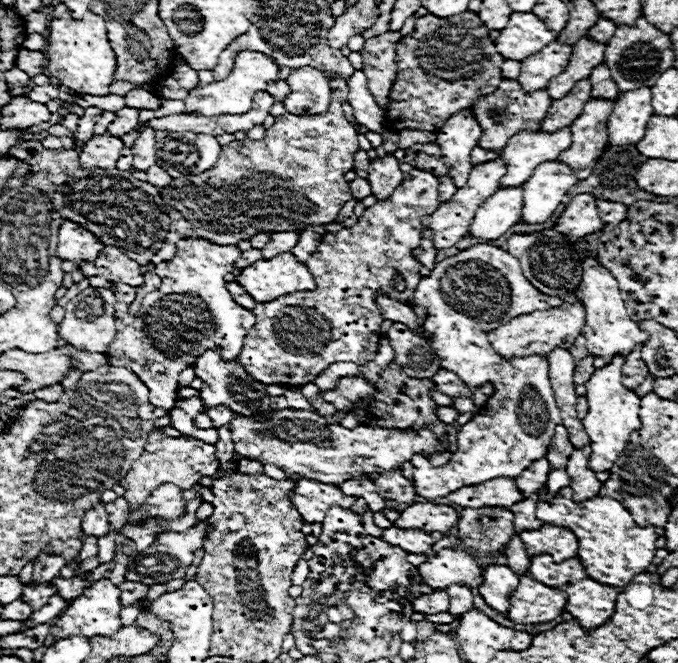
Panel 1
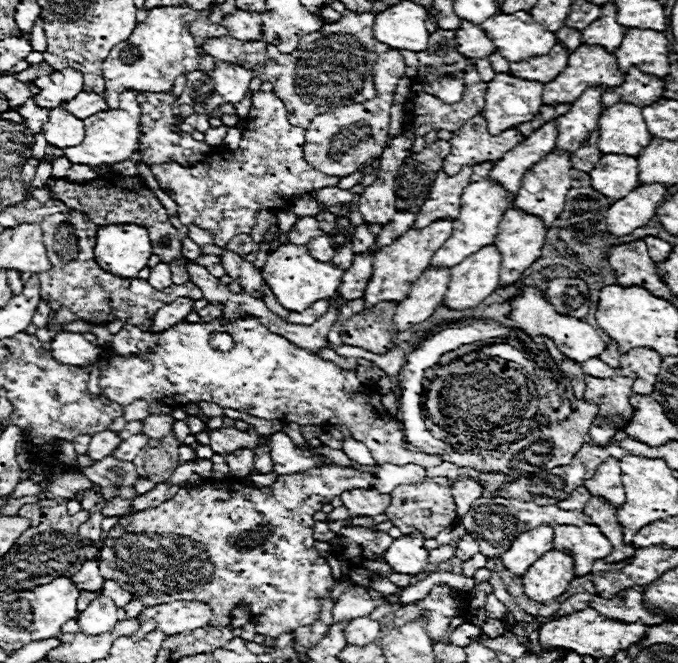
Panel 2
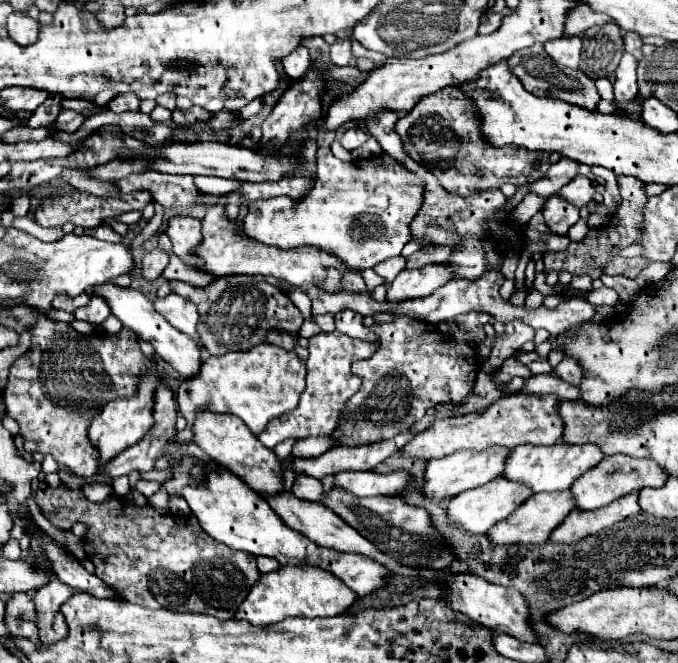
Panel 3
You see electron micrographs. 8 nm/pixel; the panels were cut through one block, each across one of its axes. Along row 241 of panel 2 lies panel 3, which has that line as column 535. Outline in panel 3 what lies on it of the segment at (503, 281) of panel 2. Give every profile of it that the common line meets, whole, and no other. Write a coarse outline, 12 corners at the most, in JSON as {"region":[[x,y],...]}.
{"region":[[572,492],[532,494],[488,530],[492,546],[544,544]]}

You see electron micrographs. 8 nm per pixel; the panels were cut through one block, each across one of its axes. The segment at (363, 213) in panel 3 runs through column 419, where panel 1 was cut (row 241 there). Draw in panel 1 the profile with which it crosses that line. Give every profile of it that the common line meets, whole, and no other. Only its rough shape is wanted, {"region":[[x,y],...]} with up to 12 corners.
{"region":[[182,238],[158,294],[103,276],[118,322],[108,360],[174,408],[202,350],[240,354],[256,322],[224,274],[242,250]]}

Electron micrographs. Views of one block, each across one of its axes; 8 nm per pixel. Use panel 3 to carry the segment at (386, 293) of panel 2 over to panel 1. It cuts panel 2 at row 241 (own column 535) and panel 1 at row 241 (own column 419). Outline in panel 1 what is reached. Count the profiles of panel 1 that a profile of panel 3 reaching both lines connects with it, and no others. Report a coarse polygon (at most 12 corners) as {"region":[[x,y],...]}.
{"region":[[506,164],[474,166],[466,186],[426,222],[438,250],[468,234],[478,206],[500,188]]}

